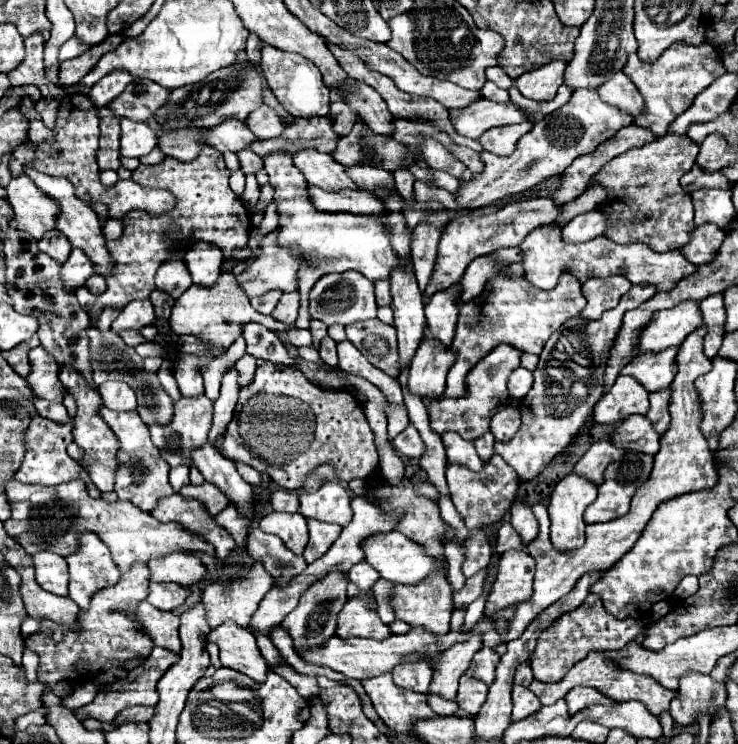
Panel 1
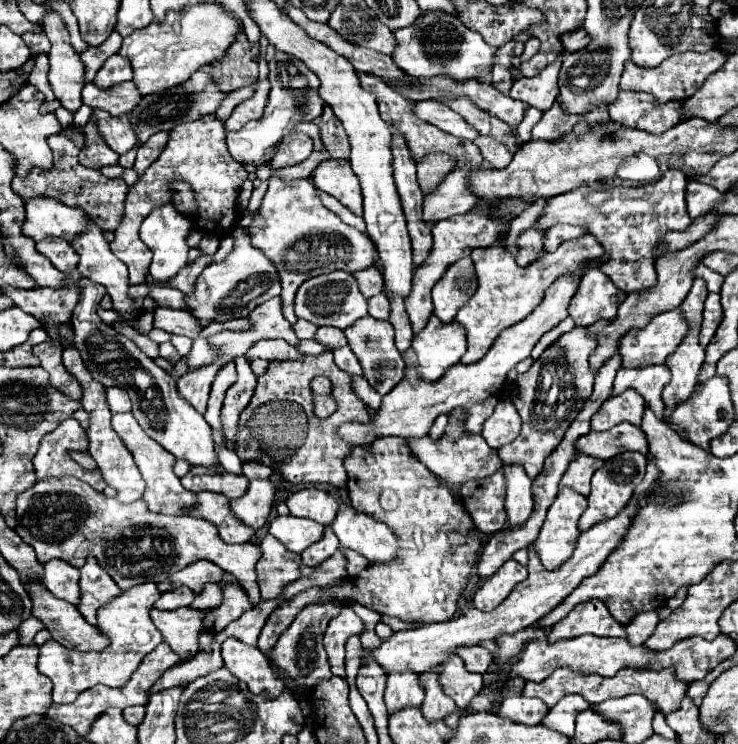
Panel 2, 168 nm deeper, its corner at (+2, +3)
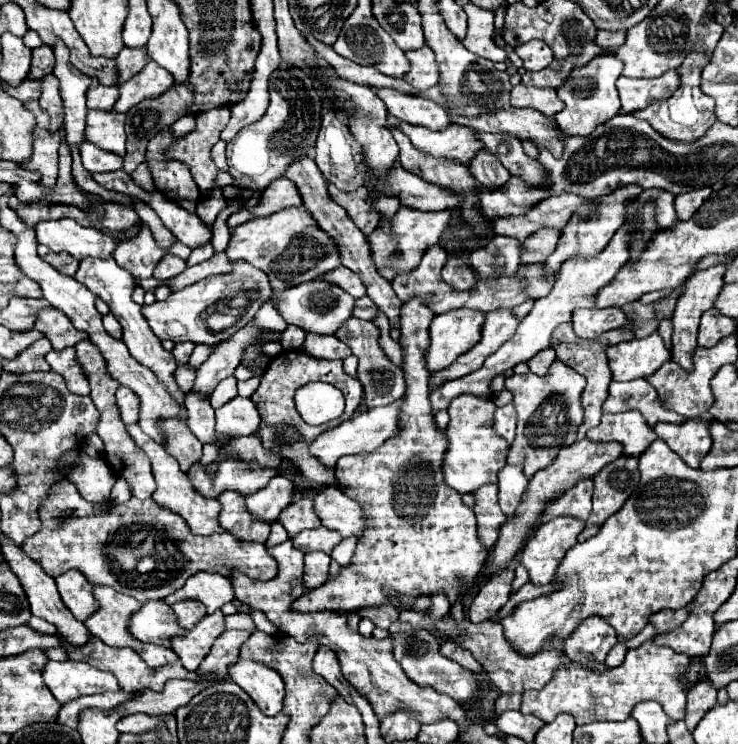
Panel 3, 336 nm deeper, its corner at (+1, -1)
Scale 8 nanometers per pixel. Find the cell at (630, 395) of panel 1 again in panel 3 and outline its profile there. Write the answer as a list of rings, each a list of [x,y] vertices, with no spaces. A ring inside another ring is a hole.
[[[639,411],[625,413],[605,413],[601,417],[599,427],[593,427],[587,433],[593,441],[617,441],[623,445],[625,457],[639,457],[645,447],[649,447],[651,439],[657,439],[653,429],[645,423]]]

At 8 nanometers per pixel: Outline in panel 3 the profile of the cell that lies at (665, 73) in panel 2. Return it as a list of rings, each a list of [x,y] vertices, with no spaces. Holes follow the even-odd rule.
[[[667,71],[665,75],[657,79],[629,79],[619,77],[617,89],[621,97],[621,113],[629,115],[633,111],[645,109],[653,101],[669,99],[673,91],[679,87],[679,75],[677,71]]]

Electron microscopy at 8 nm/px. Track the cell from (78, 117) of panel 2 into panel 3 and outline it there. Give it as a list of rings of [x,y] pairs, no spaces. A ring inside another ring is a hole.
[[[79,146],[71,147],[72,175],[77,185],[84,191],[100,196],[104,201],[113,201],[128,207],[132,207],[132,199],[121,193],[107,190],[96,183],[90,173],[83,167]]]

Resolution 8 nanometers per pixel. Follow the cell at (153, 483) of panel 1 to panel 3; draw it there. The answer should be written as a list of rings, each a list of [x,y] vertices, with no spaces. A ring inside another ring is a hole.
[[[137,423],[127,425],[129,435],[135,439],[135,443],[149,455],[151,459],[151,467],[153,467],[153,475],[157,481],[157,491],[153,493],[153,499],[163,505],[169,507],[171,511],[175,511],[177,515],[183,517],[183,521],[189,525],[191,531],[195,531],[195,535],[213,535],[213,533],[221,533],[225,529],[219,527],[219,513],[221,513],[221,503],[217,499],[205,499],[203,495],[197,495],[193,483],[189,483],[189,475],[183,473],[179,469],[179,463],[175,457],[171,457],[165,447],[161,447],[161,443],[153,443],[153,439],[149,439],[149,435],[145,435],[141,431],[141,427],[137,427]]]

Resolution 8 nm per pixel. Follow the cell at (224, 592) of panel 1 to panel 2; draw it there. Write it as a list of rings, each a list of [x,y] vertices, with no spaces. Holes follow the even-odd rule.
[[[76,477],[44,479],[40,497],[34,493],[34,489],[20,493],[16,501],[14,531],[36,551],[40,563],[62,559],[74,567],[82,567],[86,557],[94,555],[122,589],[130,589],[132,585],[144,583],[146,579],[160,583],[198,559],[216,563],[224,571],[232,573],[244,589],[238,583],[220,583],[224,599],[218,607],[204,611],[202,619],[202,625],[208,633],[218,633],[220,629],[228,627],[228,623],[240,619],[244,611],[250,611],[252,603],[260,603],[254,569],[256,561],[262,555],[258,545],[228,545],[220,541],[216,527],[204,519],[196,519],[190,515],[150,513],[142,501],[124,505],[116,499],[106,499],[102,493],[94,491],[92,487],[88,487],[88,483]]]

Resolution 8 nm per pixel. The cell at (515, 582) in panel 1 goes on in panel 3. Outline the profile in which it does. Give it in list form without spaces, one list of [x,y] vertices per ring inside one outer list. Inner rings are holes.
[[[503,569],[501,573],[493,575],[477,593],[469,607],[469,621],[481,623],[493,619],[497,611],[507,603],[511,595],[511,581],[513,581],[513,569]]]

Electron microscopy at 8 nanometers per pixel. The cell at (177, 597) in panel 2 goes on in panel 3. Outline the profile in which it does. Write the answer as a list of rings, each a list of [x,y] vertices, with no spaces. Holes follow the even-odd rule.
[[[179,601],[171,607],[179,619],[179,625],[187,631],[191,631],[207,613],[205,613],[205,607],[197,601]]]

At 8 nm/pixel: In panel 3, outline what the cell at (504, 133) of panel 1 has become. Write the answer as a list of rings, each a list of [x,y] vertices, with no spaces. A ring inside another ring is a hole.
[[[481,151],[469,165],[469,171],[477,179],[479,187],[503,187],[511,177],[511,173],[501,165],[501,161],[489,151]]]

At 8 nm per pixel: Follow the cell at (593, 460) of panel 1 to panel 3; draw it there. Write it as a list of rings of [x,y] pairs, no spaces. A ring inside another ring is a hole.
[[[583,479],[573,489],[565,491],[557,501],[549,503],[545,513],[541,515],[541,523],[547,523],[555,517],[575,517],[581,521],[587,521],[591,513],[591,493],[593,493],[593,481]]]

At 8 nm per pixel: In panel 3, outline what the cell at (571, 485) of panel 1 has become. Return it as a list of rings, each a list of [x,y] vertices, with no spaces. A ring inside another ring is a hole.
[[[557,517],[547,525],[537,527],[537,535],[525,543],[519,559],[533,585],[545,585],[553,579],[555,569],[565,553],[577,543],[577,535],[583,527],[585,521],[573,517]]]

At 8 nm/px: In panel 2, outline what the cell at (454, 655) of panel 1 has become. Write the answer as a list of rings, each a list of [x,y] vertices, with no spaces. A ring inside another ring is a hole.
[[[436,667],[424,675],[420,675],[426,697],[422,703],[422,713],[428,721],[438,721],[444,719],[448,713],[456,711],[456,705],[452,703],[452,699],[444,693],[442,685],[440,685],[440,673],[436,671]]]

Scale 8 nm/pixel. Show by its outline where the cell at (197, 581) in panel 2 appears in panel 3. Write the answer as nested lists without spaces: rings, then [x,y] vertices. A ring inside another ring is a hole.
[[[197,573],[193,575],[181,591],[175,591],[165,599],[167,605],[173,605],[183,599],[195,599],[201,601],[207,607],[207,613],[211,615],[213,611],[221,609],[225,603],[233,601],[233,587],[227,577],[221,573]]]

